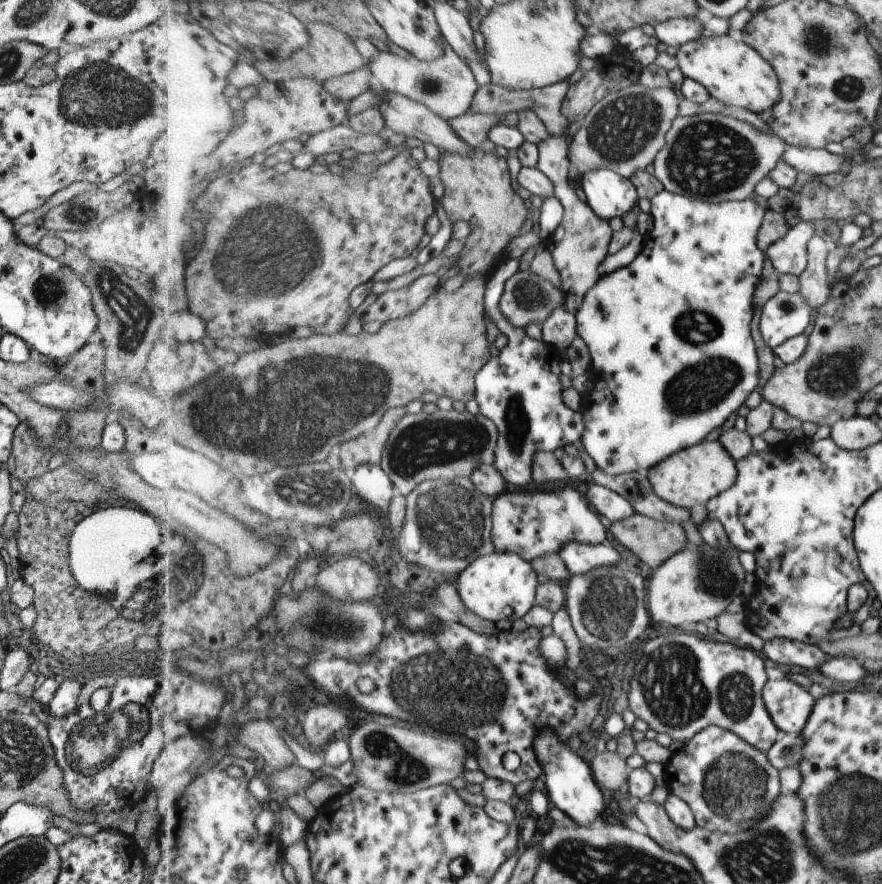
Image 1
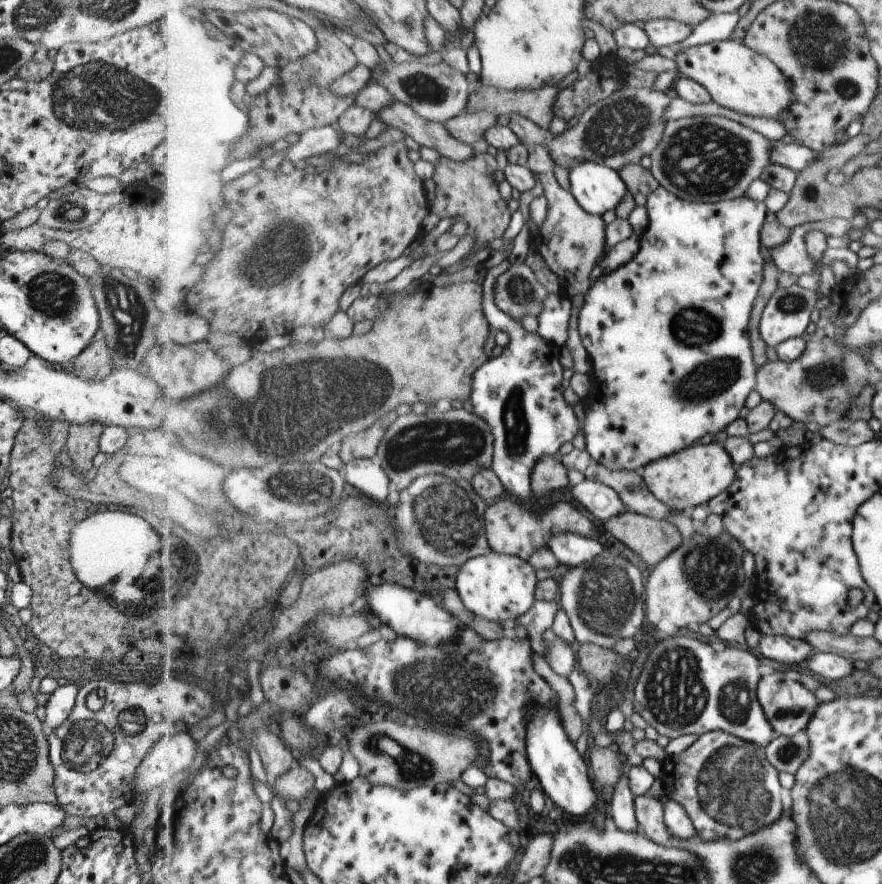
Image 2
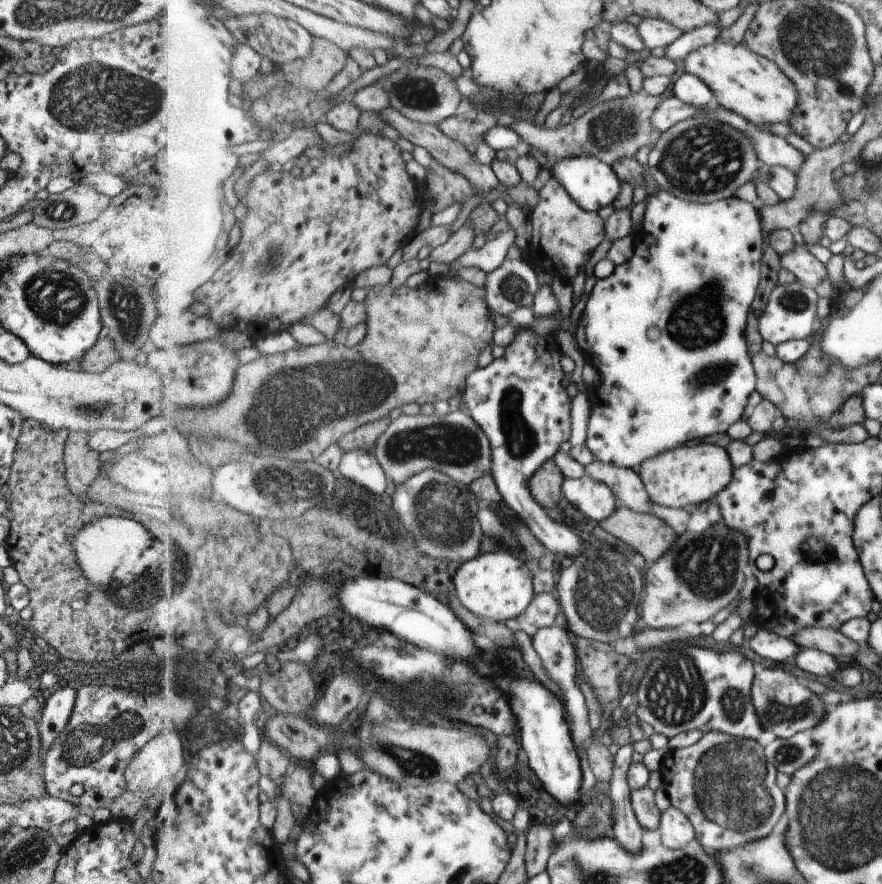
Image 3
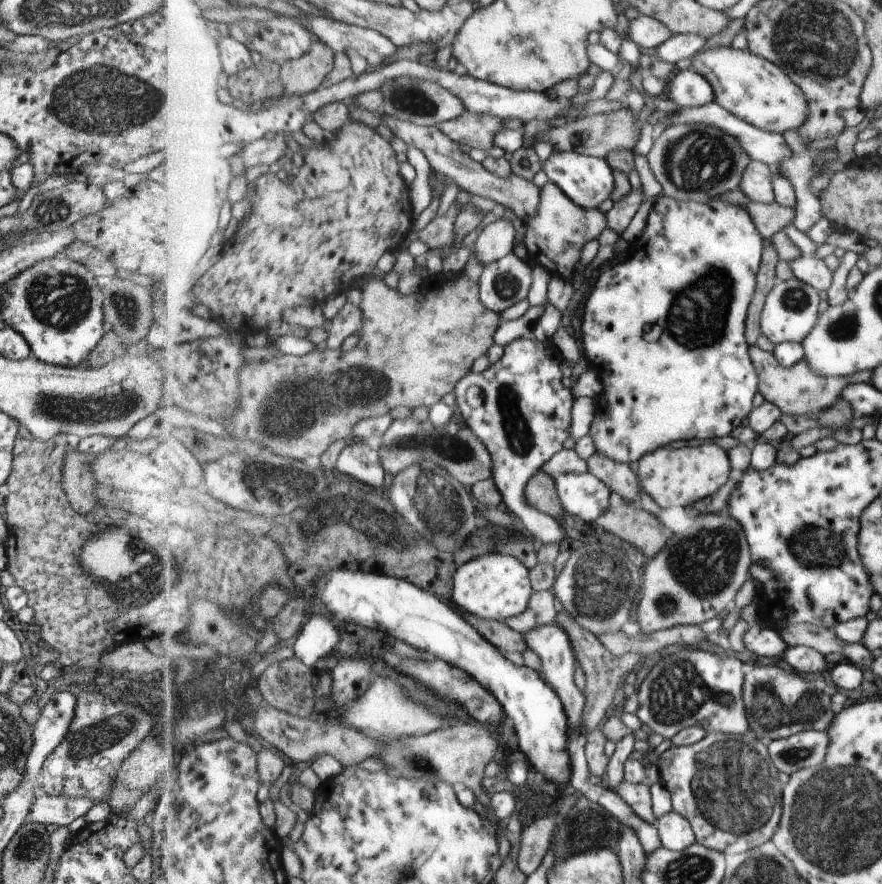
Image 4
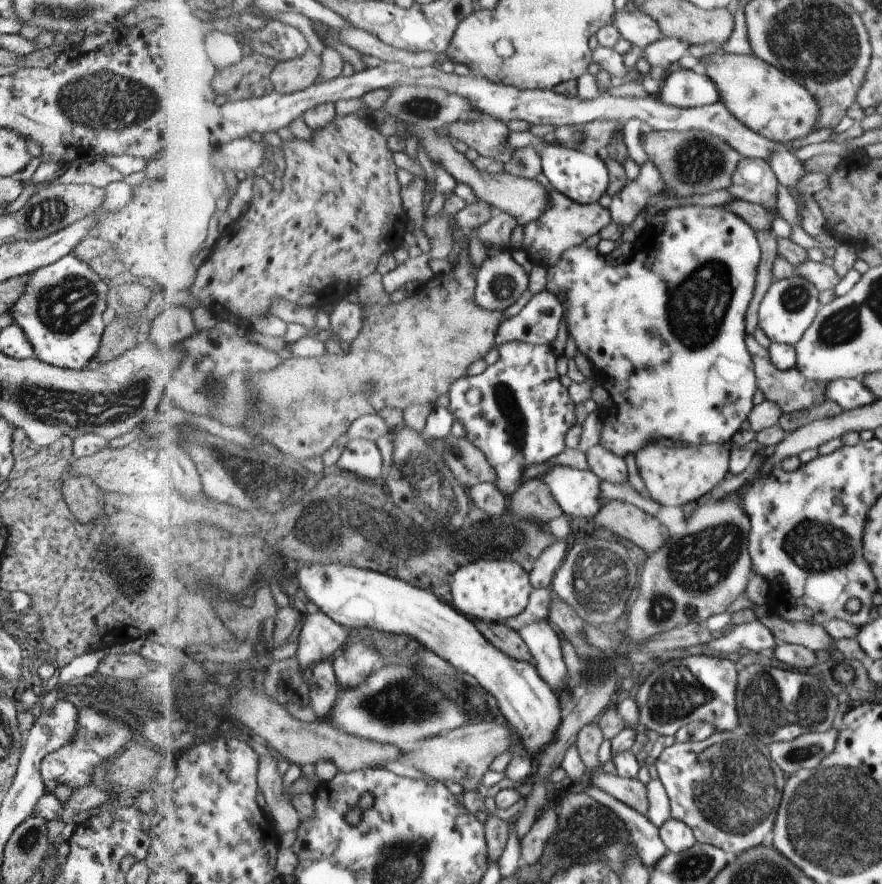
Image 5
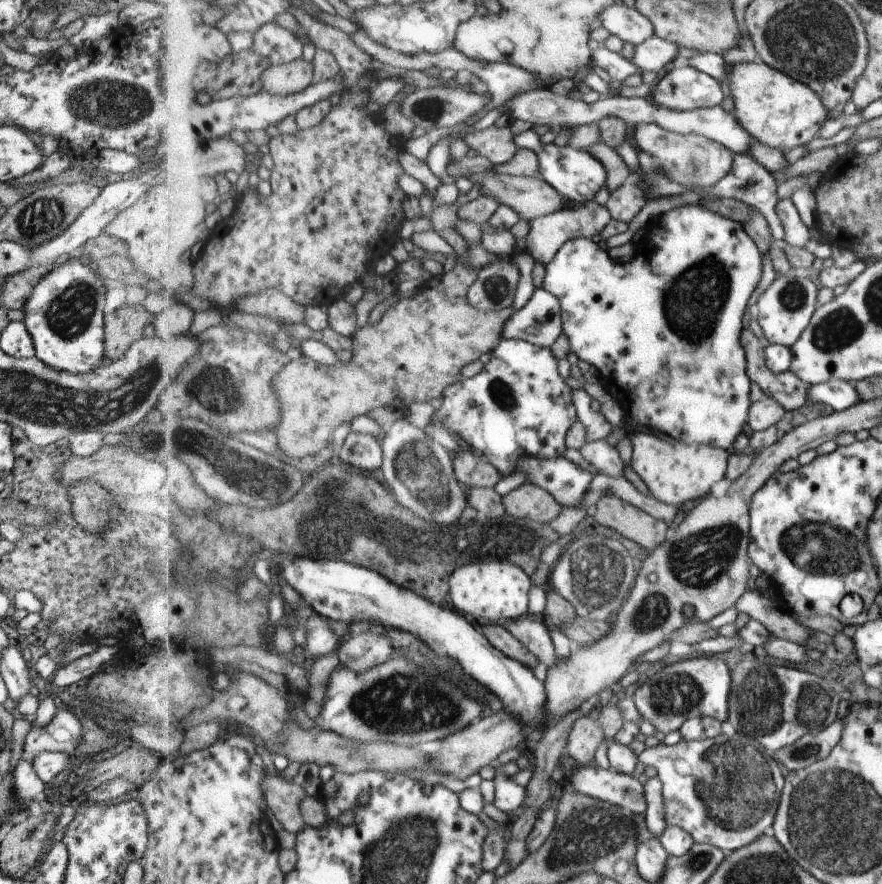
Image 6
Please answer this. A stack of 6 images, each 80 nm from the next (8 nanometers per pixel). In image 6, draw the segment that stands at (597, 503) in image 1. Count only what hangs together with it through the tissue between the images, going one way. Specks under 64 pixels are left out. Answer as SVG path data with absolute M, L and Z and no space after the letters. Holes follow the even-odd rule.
M524 457L520 462L520 470L529 474L529 481L538 484L543 489L551 492L564 507L577 509L585 504L586 495L590 492L592 483L596 478L590 470L586 470L578 463L566 457L543 459L540 457Z

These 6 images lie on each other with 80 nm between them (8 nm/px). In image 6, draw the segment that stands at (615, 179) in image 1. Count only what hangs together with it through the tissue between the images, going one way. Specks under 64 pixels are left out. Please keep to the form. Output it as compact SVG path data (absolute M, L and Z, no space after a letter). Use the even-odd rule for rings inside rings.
M533 128L515 136L519 148L532 149L538 154L541 162L540 174L554 187L557 188L564 198L574 203L587 203L596 200L599 192L607 186L609 172L607 166L592 152L576 150L569 146L560 146L558 143L544 144L542 136Z

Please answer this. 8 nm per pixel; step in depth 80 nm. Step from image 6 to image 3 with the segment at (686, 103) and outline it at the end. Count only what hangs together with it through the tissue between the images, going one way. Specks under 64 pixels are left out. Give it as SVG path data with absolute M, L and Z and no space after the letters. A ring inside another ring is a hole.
M685 72L671 89L684 102L697 107L708 107L716 102L715 92L698 76Z

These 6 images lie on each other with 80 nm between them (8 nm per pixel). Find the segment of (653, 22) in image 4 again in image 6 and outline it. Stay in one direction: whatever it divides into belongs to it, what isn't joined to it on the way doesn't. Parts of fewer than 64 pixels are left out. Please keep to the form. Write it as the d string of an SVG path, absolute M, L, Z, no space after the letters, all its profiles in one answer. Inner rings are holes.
M615 4L601 17L612 34L635 46L644 44L657 34L651 18L640 12L637 6Z

